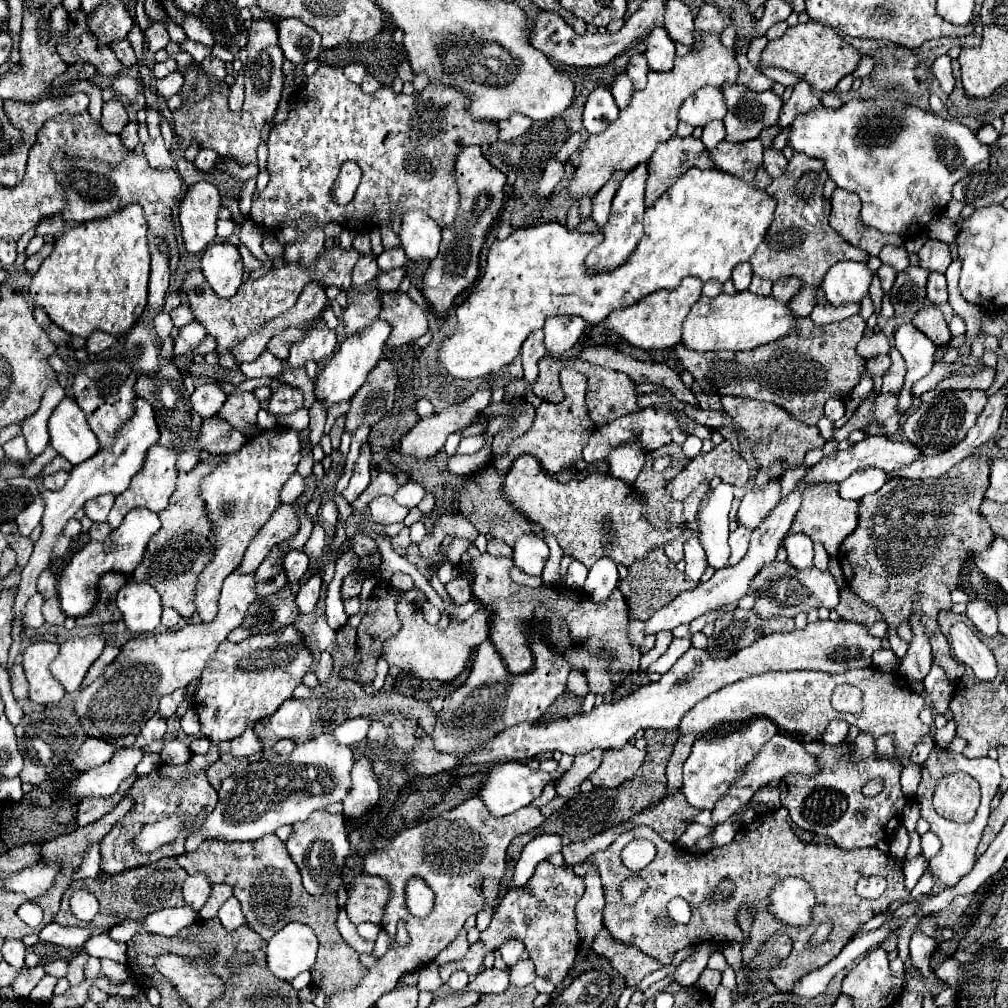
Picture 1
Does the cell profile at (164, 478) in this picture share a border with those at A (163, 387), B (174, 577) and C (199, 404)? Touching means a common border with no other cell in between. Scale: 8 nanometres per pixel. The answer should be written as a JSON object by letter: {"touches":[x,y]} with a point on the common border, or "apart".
{"A":{"touches":[173,448]},"B":{"touches":[171,493]},"C":"apart"}

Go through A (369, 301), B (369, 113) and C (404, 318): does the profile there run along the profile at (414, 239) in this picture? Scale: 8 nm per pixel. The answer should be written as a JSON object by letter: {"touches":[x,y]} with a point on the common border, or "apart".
{"A":"apart","B":{"touches":[426,215]},"C":"apart"}

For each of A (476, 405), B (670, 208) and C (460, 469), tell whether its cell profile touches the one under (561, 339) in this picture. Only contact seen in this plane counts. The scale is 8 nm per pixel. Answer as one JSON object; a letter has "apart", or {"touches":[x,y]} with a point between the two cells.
{"A":"apart","B":{"touches":[566,315]},"C":"apart"}

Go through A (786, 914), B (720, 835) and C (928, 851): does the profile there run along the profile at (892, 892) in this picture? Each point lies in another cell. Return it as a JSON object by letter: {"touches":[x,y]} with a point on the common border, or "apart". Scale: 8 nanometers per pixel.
{"A":{"touches":[812,910]},"B":{"touches":[731,841]},"C":"apart"}

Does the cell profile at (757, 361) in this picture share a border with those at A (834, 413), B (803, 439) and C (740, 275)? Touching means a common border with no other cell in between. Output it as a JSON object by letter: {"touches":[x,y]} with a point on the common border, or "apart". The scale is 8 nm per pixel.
{"A":{"touches":[829,399]},"B":{"touches":[772,403]},"C":"apart"}

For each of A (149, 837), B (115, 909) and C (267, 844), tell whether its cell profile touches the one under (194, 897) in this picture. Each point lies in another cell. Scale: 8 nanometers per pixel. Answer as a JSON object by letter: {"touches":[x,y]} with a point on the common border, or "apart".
{"A":"apart","B":{"touches":[182,892]},"C":{"touches":[204,875]}}

